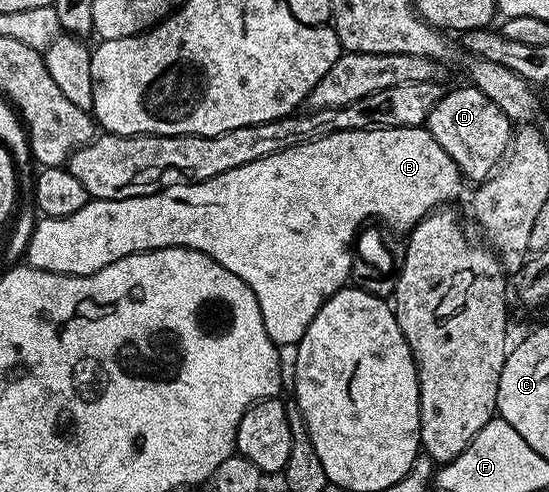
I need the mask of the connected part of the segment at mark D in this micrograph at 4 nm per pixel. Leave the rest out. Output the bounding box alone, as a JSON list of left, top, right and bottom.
[425,84,511,183]

